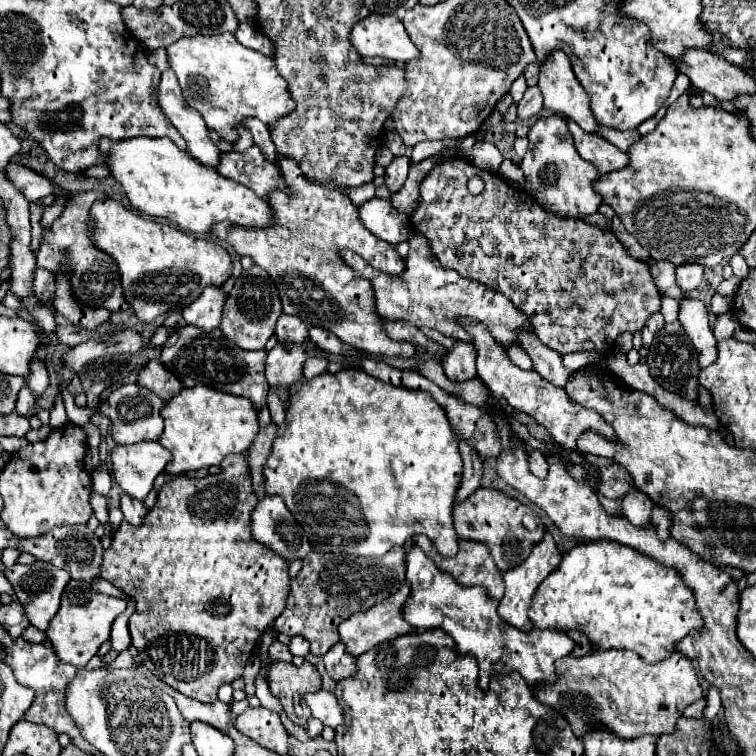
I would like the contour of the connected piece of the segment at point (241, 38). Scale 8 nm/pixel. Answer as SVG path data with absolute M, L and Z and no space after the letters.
M240 22L235 37L239 43L247 48L265 53L267 57L273 55L271 39L263 31L259 31L259 27L255 27L251 22Z

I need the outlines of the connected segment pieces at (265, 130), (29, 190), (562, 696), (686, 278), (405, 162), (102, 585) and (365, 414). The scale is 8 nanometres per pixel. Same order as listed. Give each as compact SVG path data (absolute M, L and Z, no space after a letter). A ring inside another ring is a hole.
M245 119L245 127L251 131L253 143L263 151L267 161L277 163L277 149L275 149L275 143L271 141L269 127L265 123L261 123L259 119Z
M9 163L7 177L13 181L15 187L21 189L21 193L29 201L39 201L39 199L43 199L47 195L53 195L53 191L55 191L53 181L49 181L41 173L33 171L29 167L23 167L19 163Z
M599 651L581 659L569 655L555 661L555 669L557 669L557 681L549 685L539 685L533 691L535 697L539 697L539 701L545 701L549 707L555 707L559 713L563 713L563 717L571 723L577 737L583 737L589 731L589 725L603 725L623 739L635 739L647 733L651 735L671 733L675 731L677 719L683 715L685 707L703 697L703 689L697 681L691 661L683 657L679 651L675 651L661 663L653 665L645 663L633 651Z
M679 265L677 267L677 285L689 293L697 289L703 281L703 267L701 265Z
M395 157L393 163L385 169L385 187L393 193L397 193L407 177L407 169L409 169L409 159L407 157Z
M97 579L97 581L93 581L91 587L93 587L93 589L97 592L117 597L125 601L129 600L129 596L126 593L104 579Z
M339 369L335 373L323 373L313 377L311 381L303 381L301 387L297 389L297 393L291 395L289 399L289 407L287 407L287 415L285 415L285 423L279 427L279 433L275 437L273 443L273 453L269 455L265 467L263 467L263 477L265 477L265 489L267 493L277 493L283 497L285 505L289 507L289 511L293 513L293 517L301 523L303 531L307 533L313 551L319 553L339 553L337 547L343 545L341 553L363 553L369 557L381 557L383 553L387 553L391 547L395 545L405 545L413 535L423 533L427 535L433 545L437 547L437 551L443 557L455 557L457 553L457 533L453 527L453 503L455 503L455 495L459 489L459 481L463 475L463 459L459 453L459 443L457 443L457 435L449 425L449 419L445 415L445 409L425 391L415 391L415 389L407 389L407 387L395 387L389 385L381 379L375 379L371 375L367 375L363 369Z

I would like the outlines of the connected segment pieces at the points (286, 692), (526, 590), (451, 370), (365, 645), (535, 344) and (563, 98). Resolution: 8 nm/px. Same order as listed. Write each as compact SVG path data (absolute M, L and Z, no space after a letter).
M305 661L301 667L295 667L293 663L273 663L269 669L269 691L281 701L287 717L293 721L295 725L304 725L308 720L299 718L293 711L293 695L305 695L305 693L313 693L321 689L321 675L315 669L315 665L311 665L309 661Z
M545 533L543 541L533 547L531 555L527 557L527 561L525 561L523 565L519 565L519 567L515 567L515 569L503 573L505 595L503 595L503 599L499 601L499 615L501 615L503 621L515 625L517 629L533 629L531 619L529 619L529 615L527 615L527 611L529 611L529 607L531 607L531 599L533 599L537 587L541 585L541 581L543 581L547 575L551 575L551 571L555 571L555 569L559 567L559 561L561 561L561 553L559 553L559 549L557 549L557 543L553 541L551 533Z
M421 329L431 341L443 345L445 349L445 361L443 361L443 371L445 375L455 381L467 381L477 377L477 369L475 369L475 347L463 341L457 341L453 337L443 337L439 331L433 329Z
M405 583L405 585L403 585L395 595L391 595L389 599L373 605L371 609L363 611L363 613L355 613L355 615L351 615L347 621L343 621L343 623L339 625L339 635L341 635L341 641L343 641L345 647L347 647L347 653L359 657L361 653L373 649L375 645L383 643L383 641L391 641L391 639L397 639L397 637L401 637L401 635L415 633L417 629L403 619L403 607L405 607L407 597L409 597L409 585Z
M521 333L519 335L519 343L529 353L531 361L533 361L533 369L541 377L545 377L549 383L553 383L557 387L565 387L567 385L567 381L571 379L571 371L563 367L561 355L557 351L549 349L547 345L543 345L531 333Z
M553 51L547 61L543 61L539 65L541 73L539 73L539 89L545 97L543 101L543 107L557 113L557 115L563 115L571 121L575 121L583 131L587 133L595 133L599 135L599 123L595 121L593 113L591 113L591 107L589 107L589 97L587 93L583 91L583 87L579 85L579 81L575 79L573 75L573 69L571 69L571 61L567 59L567 55L563 51Z

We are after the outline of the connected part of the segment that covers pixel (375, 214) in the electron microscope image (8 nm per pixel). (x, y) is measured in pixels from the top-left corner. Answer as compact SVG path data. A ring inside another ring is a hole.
M373 197L359 207L359 217L375 237L381 237L391 245L407 241L407 217L403 217L403 213L397 213L391 201Z

